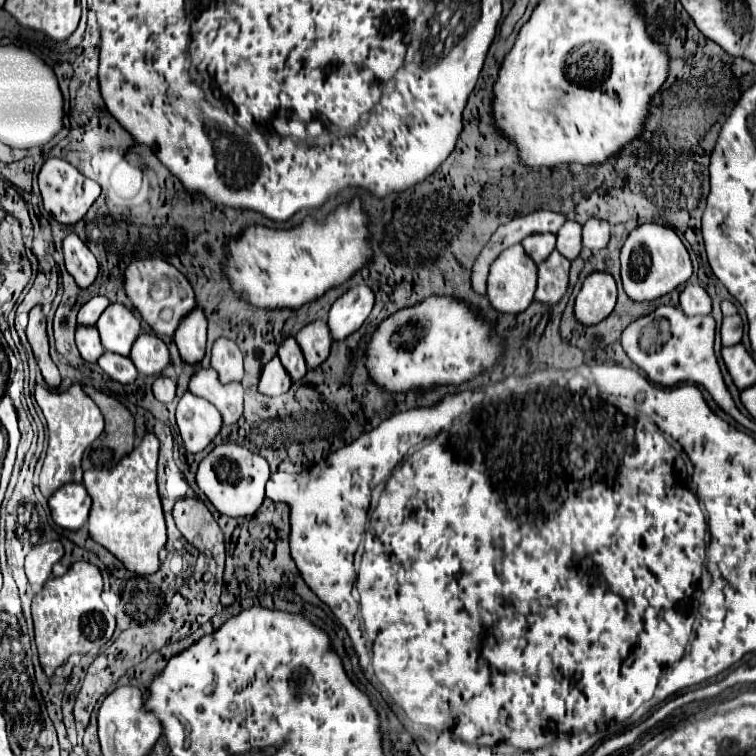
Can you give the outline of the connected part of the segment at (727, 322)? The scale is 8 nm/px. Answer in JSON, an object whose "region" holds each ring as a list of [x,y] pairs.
{"region":[[[738,314],[724,316],[722,328],[720,328],[720,338],[722,338],[722,346],[732,346],[732,344],[740,342],[740,338],[742,338],[742,320],[740,320]]]}

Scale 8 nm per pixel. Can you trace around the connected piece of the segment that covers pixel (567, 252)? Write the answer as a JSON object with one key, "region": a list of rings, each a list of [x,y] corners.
{"region":[[[576,220],[564,222],[556,238],[556,248],[560,250],[560,254],[564,254],[568,260],[574,260],[582,250],[582,224],[578,224]]]}

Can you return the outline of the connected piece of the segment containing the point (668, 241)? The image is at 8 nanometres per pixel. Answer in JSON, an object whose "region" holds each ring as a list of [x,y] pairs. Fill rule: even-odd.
{"region":[[[658,222],[638,224],[628,234],[620,250],[620,262],[622,262],[624,290],[636,302],[656,300],[662,294],[668,294],[670,290],[678,288],[692,276],[692,260],[684,242],[678,238],[678,234],[672,228]],[[644,268],[648,270],[646,276],[644,276]]]}

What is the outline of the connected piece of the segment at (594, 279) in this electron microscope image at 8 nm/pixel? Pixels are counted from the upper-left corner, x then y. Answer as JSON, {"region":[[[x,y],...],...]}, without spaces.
{"region":[[[592,272],[586,276],[576,296],[574,314],[586,326],[602,322],[616,304],[616,282],[608,272]]]}

